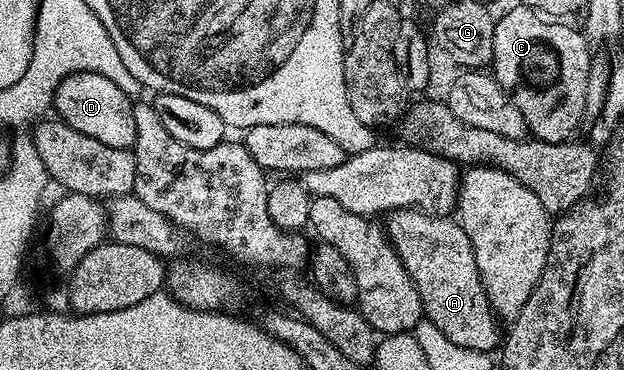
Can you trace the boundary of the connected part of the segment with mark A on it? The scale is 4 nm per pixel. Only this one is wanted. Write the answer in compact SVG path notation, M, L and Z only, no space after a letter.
M398 208L385 217L386 237L404 262L408 278L420 294L425 319L440 328L449 341L467 350L493 353L500 344L499 317L486 297L472 242L457 219L431 216L416 208Z

